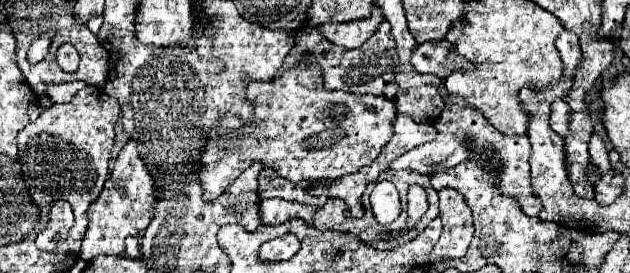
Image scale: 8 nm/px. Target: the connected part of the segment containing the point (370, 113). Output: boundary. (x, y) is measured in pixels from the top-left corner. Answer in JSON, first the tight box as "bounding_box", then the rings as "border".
{"bounding_box":[199,58,397,202],"border":[[[313,58],[297,62],[273,80],[247,82],[245,98],[253,104],[253,120],[243,122],[225,116],[213,122],[199,156],[199,180],[207,202],[217,200],[253,162],[273,168],[293,184],[303,180],[335,180],[357,172],[369,166],[391,140],[393,118],[397,116],[393,100],[325,90],[321,68]]]}

